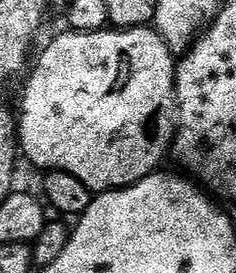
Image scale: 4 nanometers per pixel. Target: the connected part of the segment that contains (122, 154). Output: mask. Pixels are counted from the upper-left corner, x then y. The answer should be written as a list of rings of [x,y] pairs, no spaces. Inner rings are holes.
[[[146,26],[143,28],[123,28],[120,30],[106,30],[104,32],[75,32],[72,30],[65,30],[62,36],[57,36],[45,49],[41,52],[41,57],[32,65],[31,71],[28,73],[29,81],[25,84],[25,97],[21,100],[21,112],[19,108],[19,119],[17,120],[17,135],[19,137],[19,152],[22,157],[25,156],[34,164],[37,168],[45,168],[49,172],[66,172],[71,174],[75,178],[79,178],[79,182],[83,182],[83,186],[87,186],[89,191],[94,194],[100,194],[103,192],[112,192],[118,188],[127,188],[130,184],[137,184],[144,176],[152,176],[154,172],[158,171],[162,167],[161,164],[165,160],[165,155],[168,157],[171,152],[171,145],[173,137],[175,135],[175,129],[177,126],[177,91],[175,90],[175,78],[177,77],[177,60],[175,59],[172,50],[167,46],[167,42],[163,42],[163,38],[157,32],[157,29],[152,26]]]

